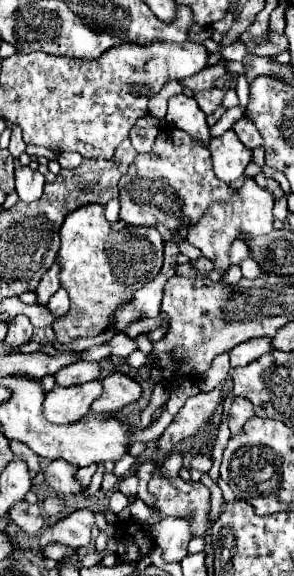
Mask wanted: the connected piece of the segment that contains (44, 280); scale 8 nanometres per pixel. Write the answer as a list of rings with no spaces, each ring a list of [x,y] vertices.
[[[55,261],[55,263],[47,269],[47,273],[41,277],[39,287],[35,289],[37,295],[39,295],[39,303],[41,303],[41,305],[47,305],[49,297],[61,287],[61,285],[59,285],[59,271],[61,271],[61,265],[59,265],[59,261]]]

